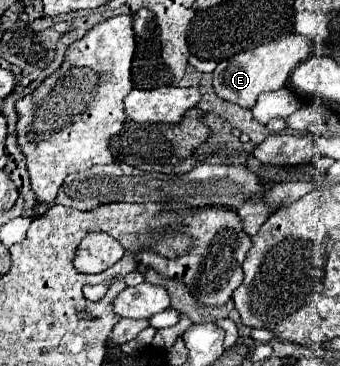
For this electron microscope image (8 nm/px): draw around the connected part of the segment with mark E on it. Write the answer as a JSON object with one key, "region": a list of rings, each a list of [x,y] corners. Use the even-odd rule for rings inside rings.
{"region":[[[285,34],[275,42],[267,42],[259,48],[253,50],[245,50],[229,60],[223,60],[217,64],[217,68],[213,70],[213,90],[219,98],[227,100],[227,102],[235,102],[241,108],[251,110],[257,102],[257,96],[261,92],[269,92],[269,90],[279,90],[285,86],[289,74],[293,72],[293,68],[307,60],[311,50],[313,50],[313,42],[299,36],[299,34]]]}

